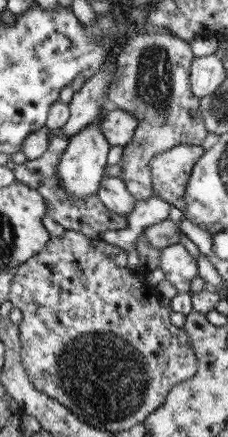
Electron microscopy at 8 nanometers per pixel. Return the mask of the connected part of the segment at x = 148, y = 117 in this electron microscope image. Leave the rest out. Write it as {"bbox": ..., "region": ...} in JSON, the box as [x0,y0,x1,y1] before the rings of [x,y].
{"bbox":[107,31,208,200],"region":[[[149,31],[131,35],[125,40],[122,51],[116,55],[114,68],[120,75],[110,83],[107,99],[112,108],[120,108],[138,118],[134,137],[124,145],[118,162],[122,167],[120,178],[134,199],[144,200],[154,195],[150,160],[177,145],[200,146],[208,131],[200,114],[200,98],[191,90],[189,71],[194,59],[190,41],[167,33]]]}

